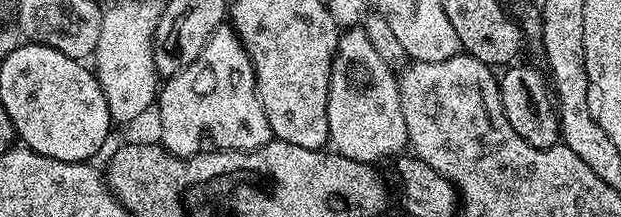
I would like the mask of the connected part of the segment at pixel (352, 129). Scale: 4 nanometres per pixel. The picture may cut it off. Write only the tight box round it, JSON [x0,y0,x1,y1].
[327,27,408,163]

